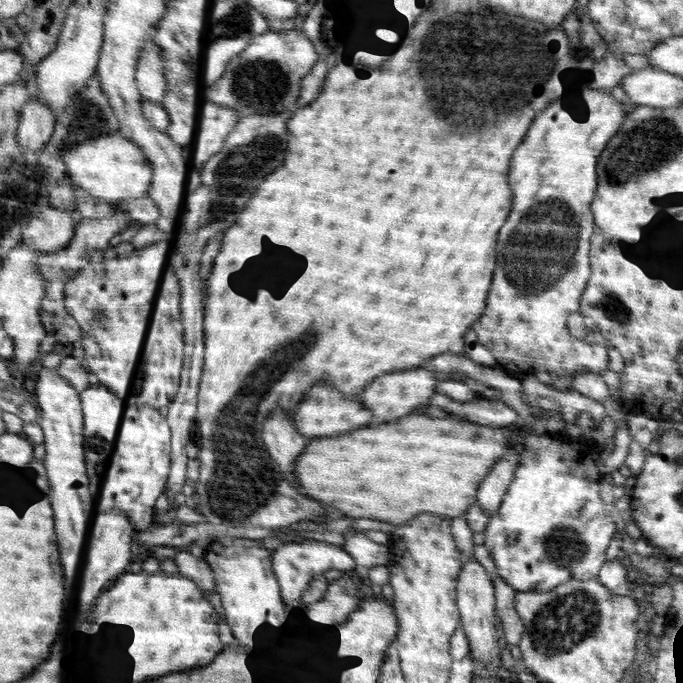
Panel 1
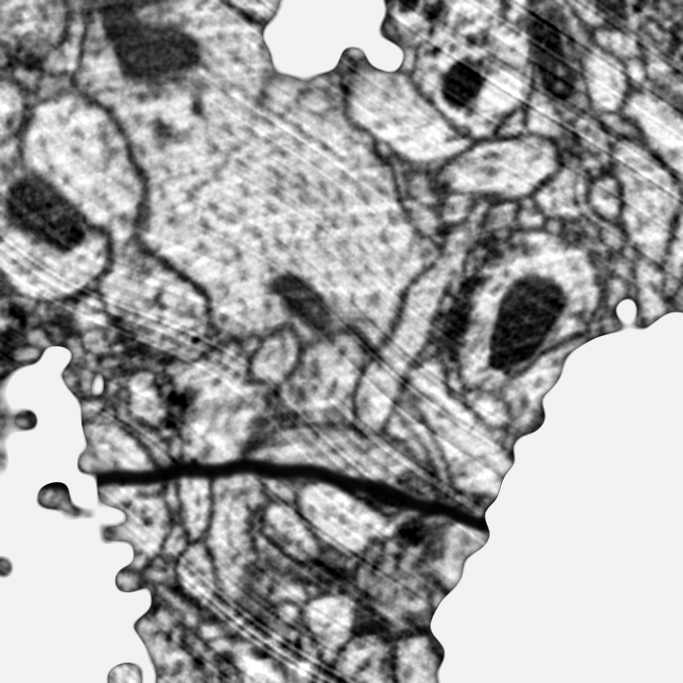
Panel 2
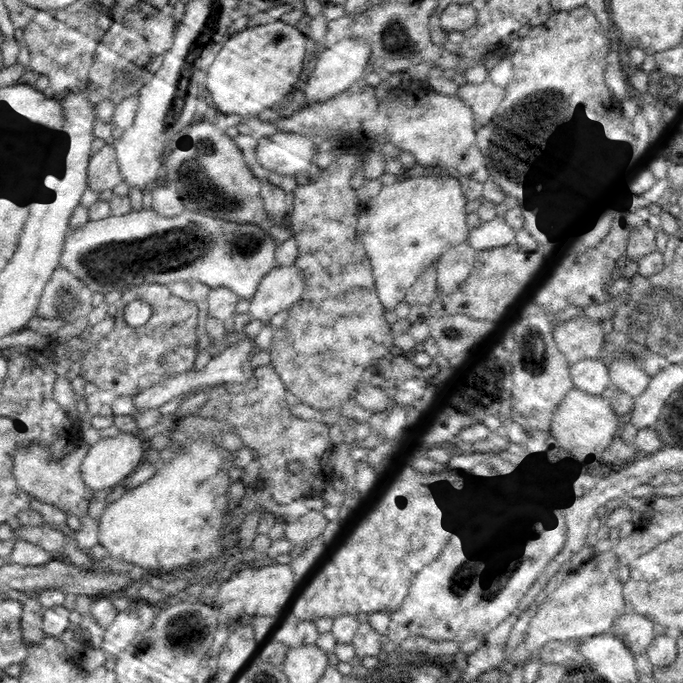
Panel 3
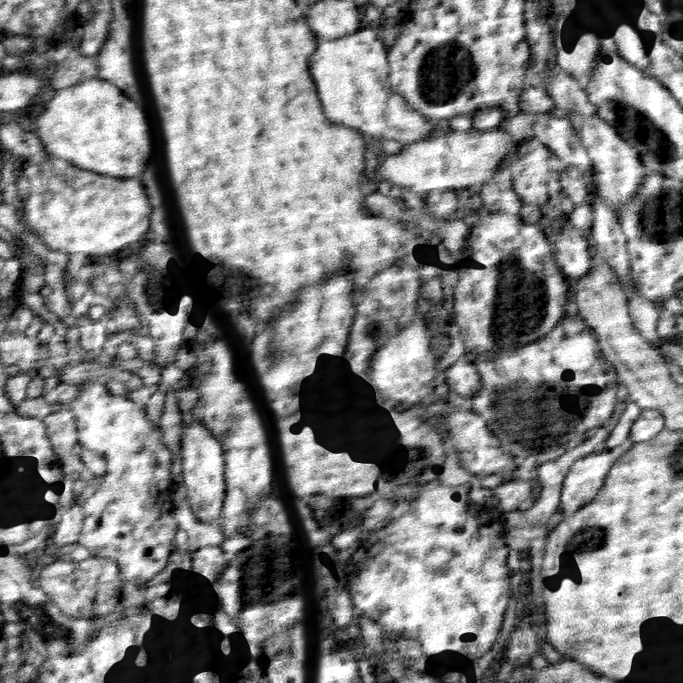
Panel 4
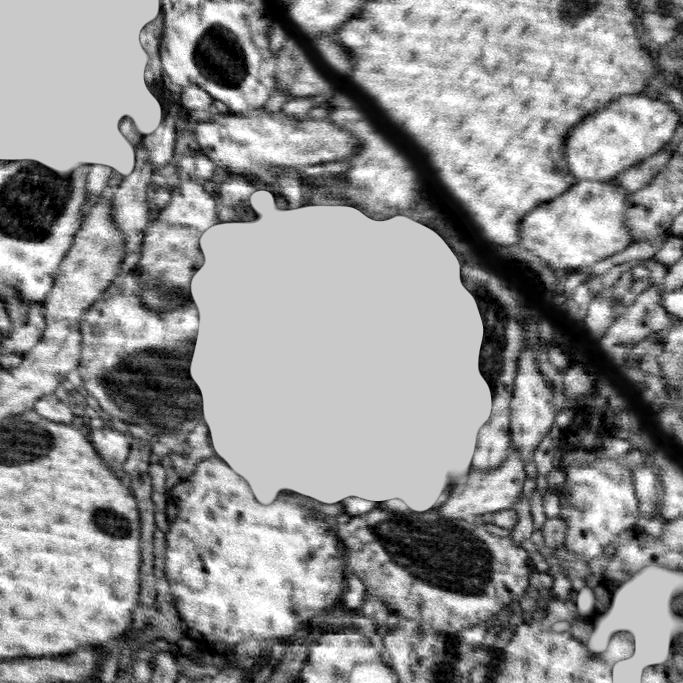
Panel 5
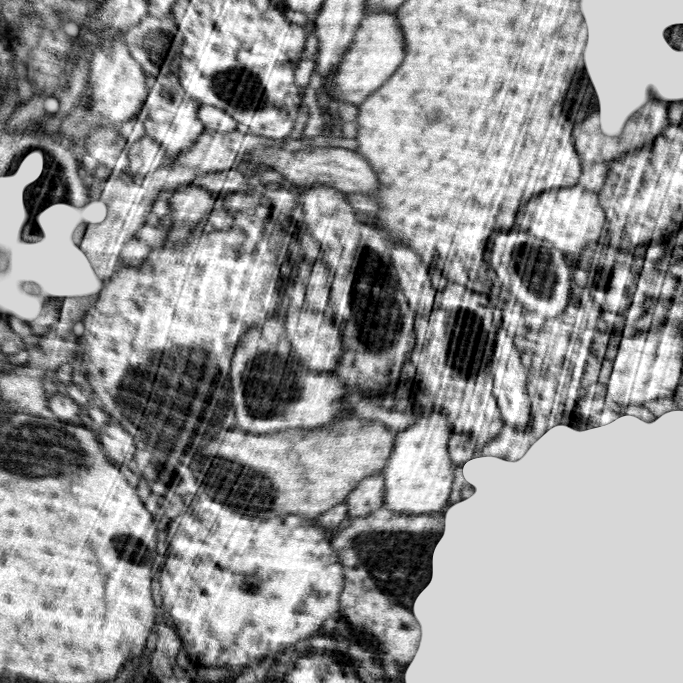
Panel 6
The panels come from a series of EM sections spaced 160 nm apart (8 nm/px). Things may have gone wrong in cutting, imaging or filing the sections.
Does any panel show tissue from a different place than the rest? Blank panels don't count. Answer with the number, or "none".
3

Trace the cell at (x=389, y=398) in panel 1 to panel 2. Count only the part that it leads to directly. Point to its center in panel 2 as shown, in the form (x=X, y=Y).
(x=274, y=359)

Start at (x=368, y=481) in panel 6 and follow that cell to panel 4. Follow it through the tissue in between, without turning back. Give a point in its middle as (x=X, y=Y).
(x=335, y=516)

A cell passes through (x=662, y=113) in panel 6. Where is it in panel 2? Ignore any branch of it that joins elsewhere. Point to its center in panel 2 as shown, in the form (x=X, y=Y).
(x=82, y=153)

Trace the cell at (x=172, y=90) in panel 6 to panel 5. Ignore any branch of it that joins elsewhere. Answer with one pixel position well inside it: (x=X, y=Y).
(x=167, y=107)

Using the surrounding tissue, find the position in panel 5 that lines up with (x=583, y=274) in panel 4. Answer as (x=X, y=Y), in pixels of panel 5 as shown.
(x=96, y=265)

